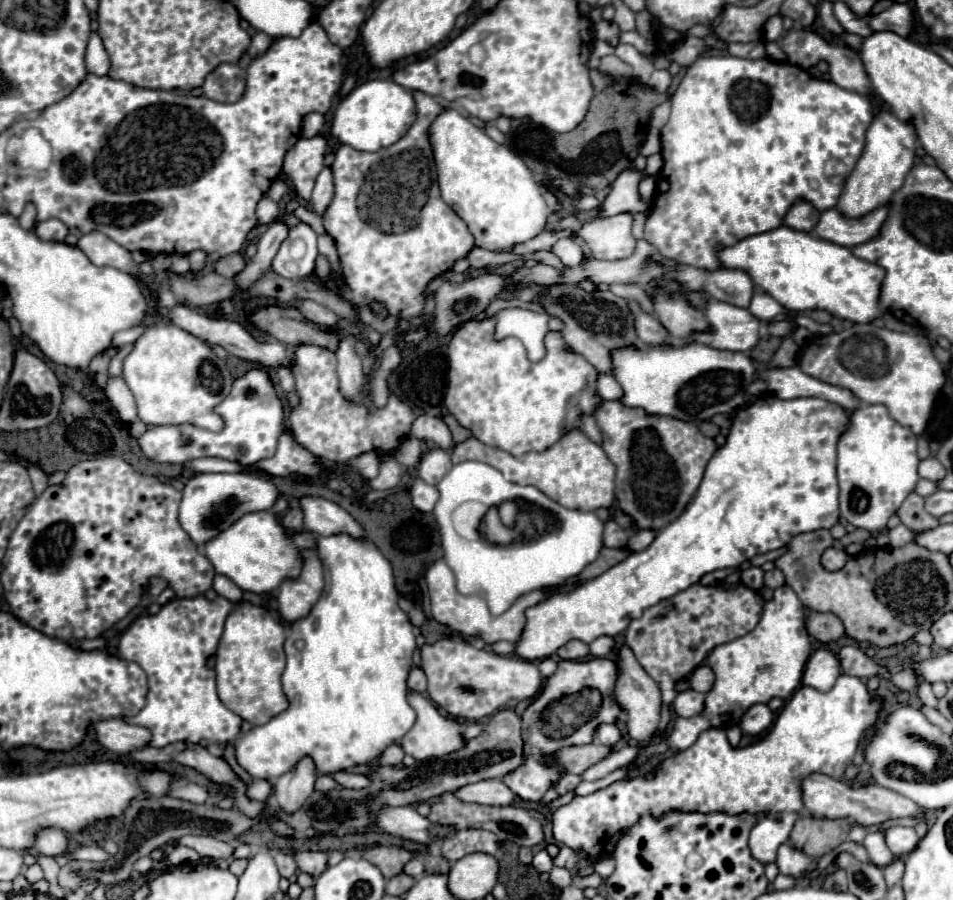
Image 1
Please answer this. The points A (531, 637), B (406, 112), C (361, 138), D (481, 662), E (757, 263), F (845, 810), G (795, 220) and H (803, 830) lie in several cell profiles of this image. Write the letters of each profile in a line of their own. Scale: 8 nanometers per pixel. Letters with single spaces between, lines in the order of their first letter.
A
B C
D
E
F
G
H

